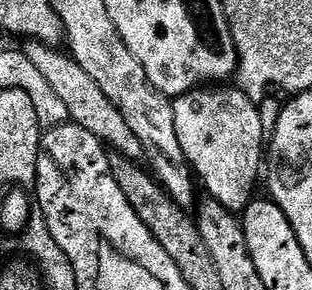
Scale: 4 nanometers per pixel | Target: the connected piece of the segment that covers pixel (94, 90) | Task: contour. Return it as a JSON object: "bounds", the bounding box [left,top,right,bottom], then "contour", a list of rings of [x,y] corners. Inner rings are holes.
{"bounds":[23,40,145,162],"contour":[[[26,40],[23,45],[27,59],[31,59],[32,65],[41,72],[43,79],[47,79],[55,95],[59,95],[59,100],[67,106],[69,121],[83,127],[85,131],[90,131],[91,135],[95,135],[102,145],[112,152],[121,153],[124,157],[140,162],[144,158],[145,147],[131,127],[128,127],[122,112],[107,99],[95,79],[79,66],[77,60],[66,52],[60,53],[61,51],[57,47],[42,45],[39,41]]]}

